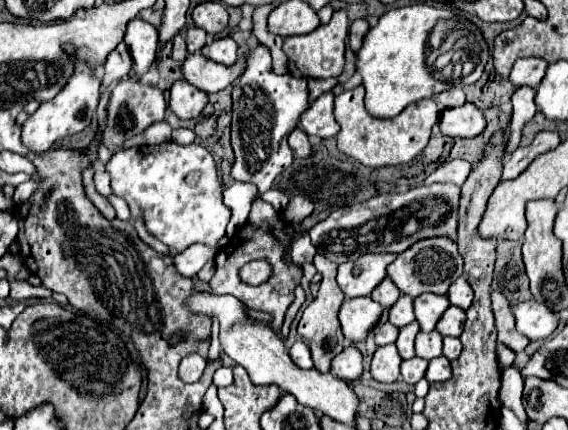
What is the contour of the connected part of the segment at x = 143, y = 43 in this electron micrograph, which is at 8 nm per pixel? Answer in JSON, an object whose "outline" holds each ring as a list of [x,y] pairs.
{"outline":[[[141,19],[129,21],[123,41],[127,43],[127,47],[131,51],[135,75],[147,73],[149,67],[155,63],[157,29],[153,25],[149,25],[147,21],[141,21]]]}

